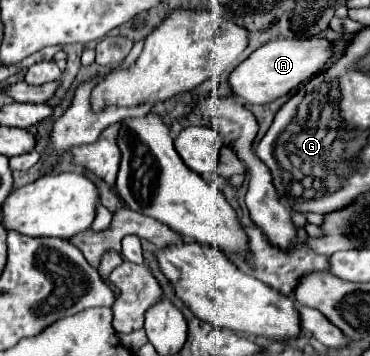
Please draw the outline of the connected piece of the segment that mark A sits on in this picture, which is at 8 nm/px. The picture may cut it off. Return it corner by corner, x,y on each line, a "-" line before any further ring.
310,36
304,40
276,40
260,46
254,50
232,74
230,74
230,86
232,90
250,104
268,104
272,100
278,100
286,94
290,94
300,84
308,82
312,76
320,74
330,56
332,56
334,42
330,38
322,36

